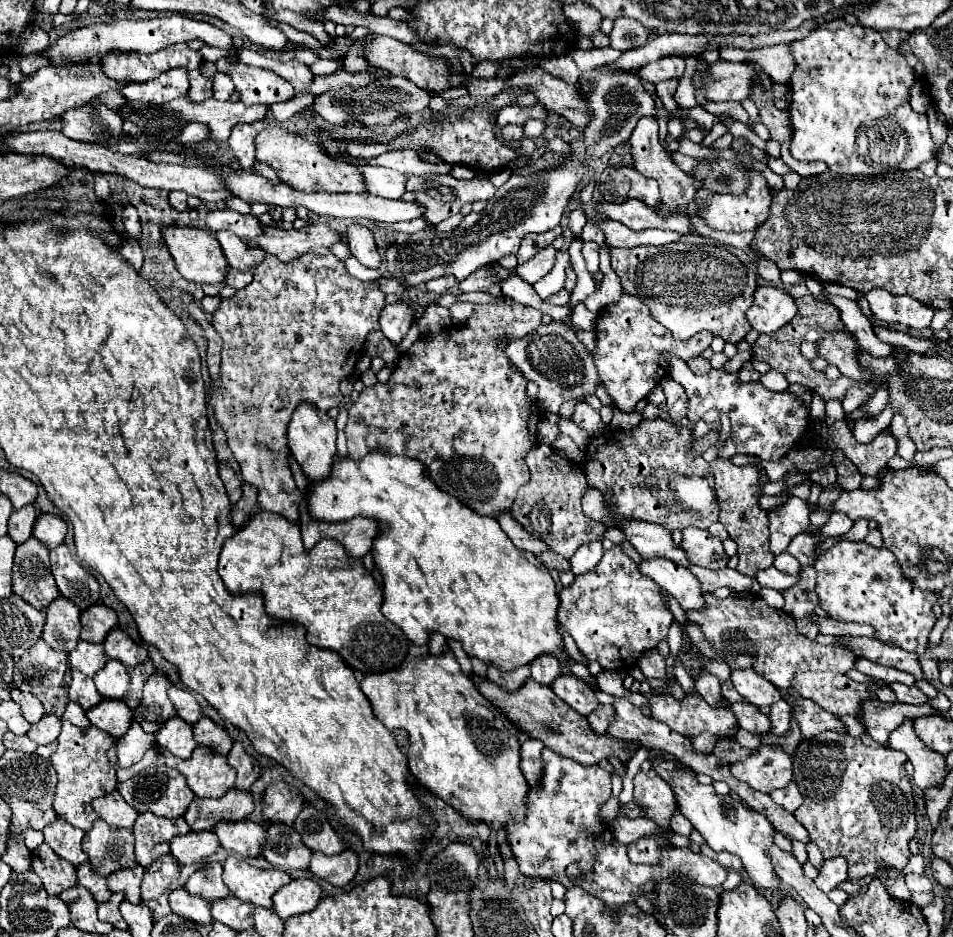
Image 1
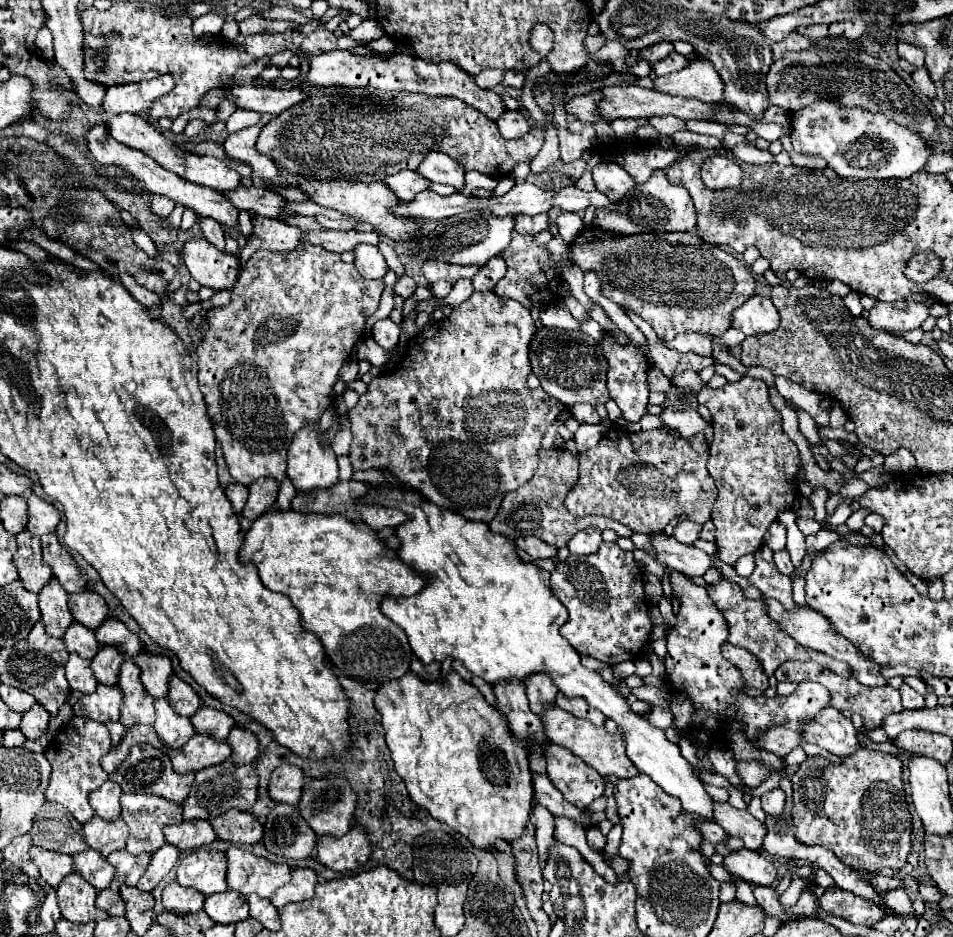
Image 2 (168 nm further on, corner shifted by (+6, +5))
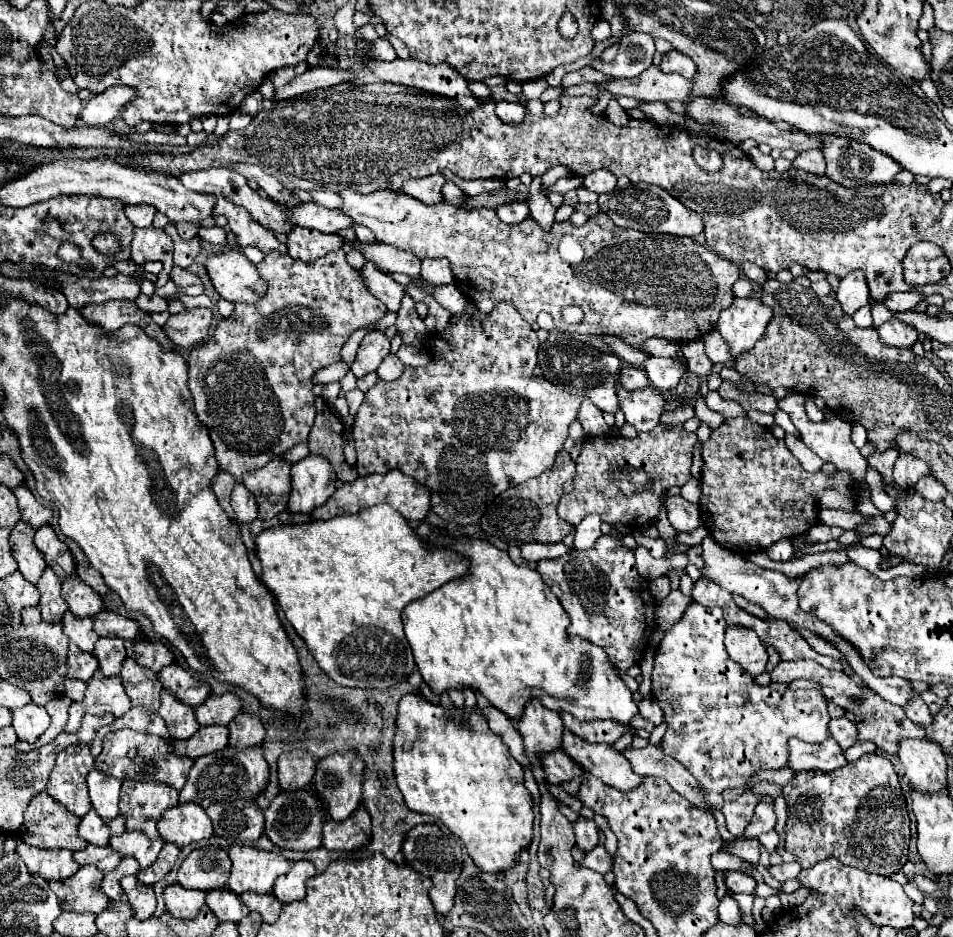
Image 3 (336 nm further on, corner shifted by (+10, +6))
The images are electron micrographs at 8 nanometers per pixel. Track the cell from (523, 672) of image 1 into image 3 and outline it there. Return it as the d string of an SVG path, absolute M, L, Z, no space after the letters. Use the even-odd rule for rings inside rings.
M556 749L556 753L544 753L544 757L540 757L540 765L544 765L544 775L554 785L580 775L580 765L574 763L562 749Z

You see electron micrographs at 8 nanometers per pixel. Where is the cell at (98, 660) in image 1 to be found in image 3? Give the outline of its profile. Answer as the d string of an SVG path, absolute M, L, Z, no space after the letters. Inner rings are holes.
M68 611L62 617L62 627L64 627L64 633L68 635L68 639L72 643L76 643L82 651L86 651L86 653L94 651L94 643L98 641L98 635L92 629L92 619L90 617L78 619Z

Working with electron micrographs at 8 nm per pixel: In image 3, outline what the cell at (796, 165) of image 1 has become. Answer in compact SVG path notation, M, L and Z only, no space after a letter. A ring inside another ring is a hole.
M808 149L808 151L800 153L792 161L792 165L798 167L798 169L804 169L804 171L810 171L814 175L824 175L824 171L826 171L826 163L824 163L820 149Z

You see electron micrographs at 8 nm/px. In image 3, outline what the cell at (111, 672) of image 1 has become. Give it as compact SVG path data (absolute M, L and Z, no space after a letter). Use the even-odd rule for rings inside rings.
M102 637L96 641L96 649L94 649L94 657L100 663L100 671L106 677L118 675L122 669L122 661L126 659L126 649L124 649L124 641L116 639L116 637Z

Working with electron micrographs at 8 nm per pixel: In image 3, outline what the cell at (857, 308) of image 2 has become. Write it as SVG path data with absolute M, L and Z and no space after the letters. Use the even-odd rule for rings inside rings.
M860 269L848 273L842 281L840 281L840 287L838 287L838 301L844 309L844 313L852 315L856 313L860 307L868 305L868 285L866 285L866 279L864 279L864 273Z

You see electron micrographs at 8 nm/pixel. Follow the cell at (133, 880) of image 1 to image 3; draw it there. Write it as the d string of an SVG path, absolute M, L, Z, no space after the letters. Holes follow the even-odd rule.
M126 831L120 837L112 837L110 839L110 847L114 851L118 851L122 857L134 857L140 863L140 871L148 869L148 865L152 865L160 853L164 845L164 839L148 839L144 833L130 833Z

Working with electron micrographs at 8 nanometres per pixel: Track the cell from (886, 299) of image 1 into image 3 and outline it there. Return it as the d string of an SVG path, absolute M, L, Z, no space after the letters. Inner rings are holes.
M888 319L876 331L880 335L880 341L884 341L884 345L894 345L894 347L912 347L918 339L916 329L912 329L912 325L908 325L906 321L898 319Z

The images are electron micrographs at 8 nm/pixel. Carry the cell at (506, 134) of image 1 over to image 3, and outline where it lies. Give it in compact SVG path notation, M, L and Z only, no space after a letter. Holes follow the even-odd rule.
M512 101L496 103L496 115L508 125L516 125L516 123L524 121L524 113L526 113L526 107L520 103L512 103Z

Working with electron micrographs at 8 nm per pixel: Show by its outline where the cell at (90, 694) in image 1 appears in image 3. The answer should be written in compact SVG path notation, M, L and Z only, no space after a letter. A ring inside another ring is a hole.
M70 645L66 665L68 665L68 677L80 679L80 681L90 681L92 673L98 669L96 657L92 653L80 651L76 645Z

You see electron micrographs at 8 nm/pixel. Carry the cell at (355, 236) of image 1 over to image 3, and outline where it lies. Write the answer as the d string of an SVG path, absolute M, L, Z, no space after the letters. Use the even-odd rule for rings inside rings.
M366 261L366 265L360 269L364 283L368 285L368 291L378 297L382 303L386 303L388 311L398 311L400 301L404 295L404 287L396 283L386 271L382 271L374 261Z

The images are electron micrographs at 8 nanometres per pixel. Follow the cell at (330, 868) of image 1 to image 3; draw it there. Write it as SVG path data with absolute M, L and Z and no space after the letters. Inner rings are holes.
M358 807L348 819L334 823L324 823L324 841L322 845L328 851L354 851L368 843L370 837L370 817L368 813Z

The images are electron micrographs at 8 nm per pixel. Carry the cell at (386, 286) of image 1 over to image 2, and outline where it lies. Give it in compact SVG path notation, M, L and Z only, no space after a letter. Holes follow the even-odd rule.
M404 276L404 278L398 278L396 286L394 286L394 294L398 294L400 298L410 298L416 290L416 282L410 278L410 276Z

